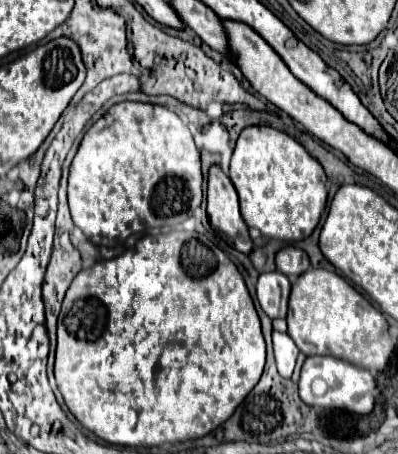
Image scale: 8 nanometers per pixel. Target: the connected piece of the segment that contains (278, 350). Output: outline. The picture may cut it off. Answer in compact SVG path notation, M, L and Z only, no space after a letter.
M280 331L272 333L272 341L274 341L274 355L276 355L276 365L278 365L278 373L286 379L292 377L294 365L296 365L296 357L298 357L298 347L294 345L294 341Z

